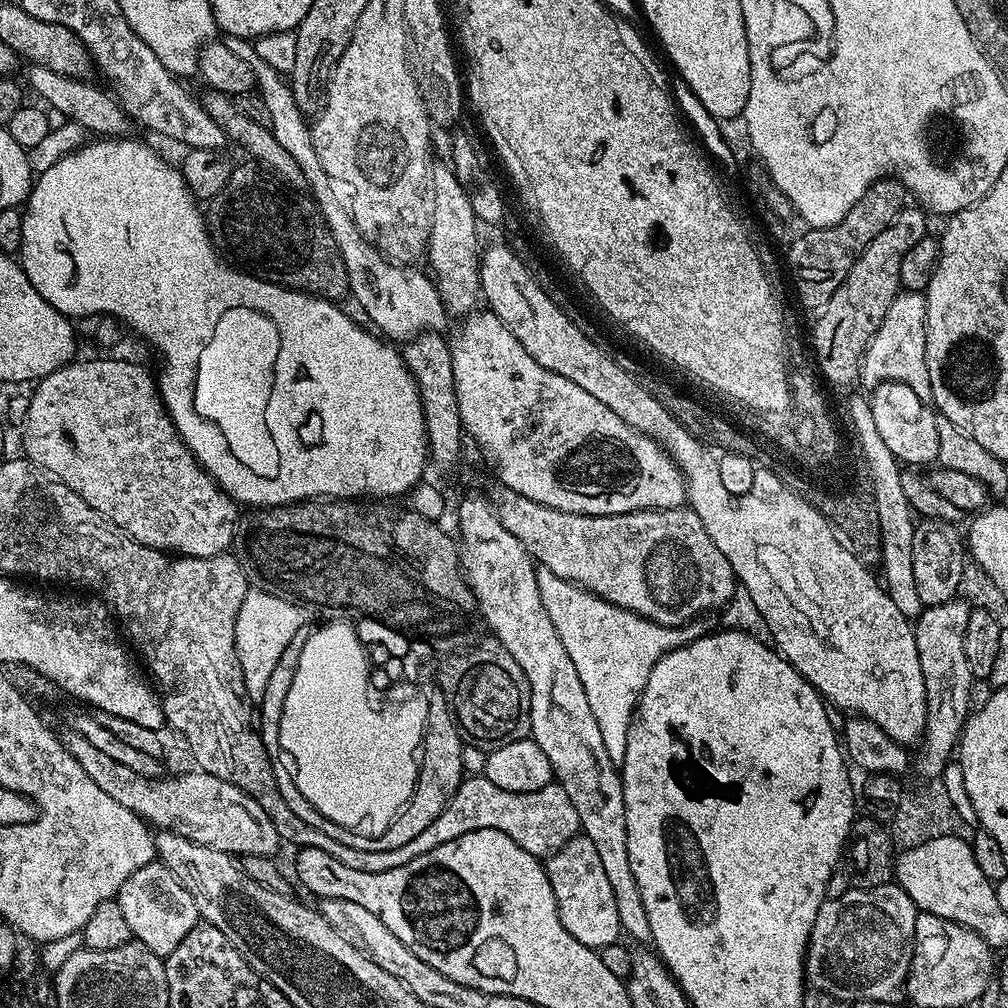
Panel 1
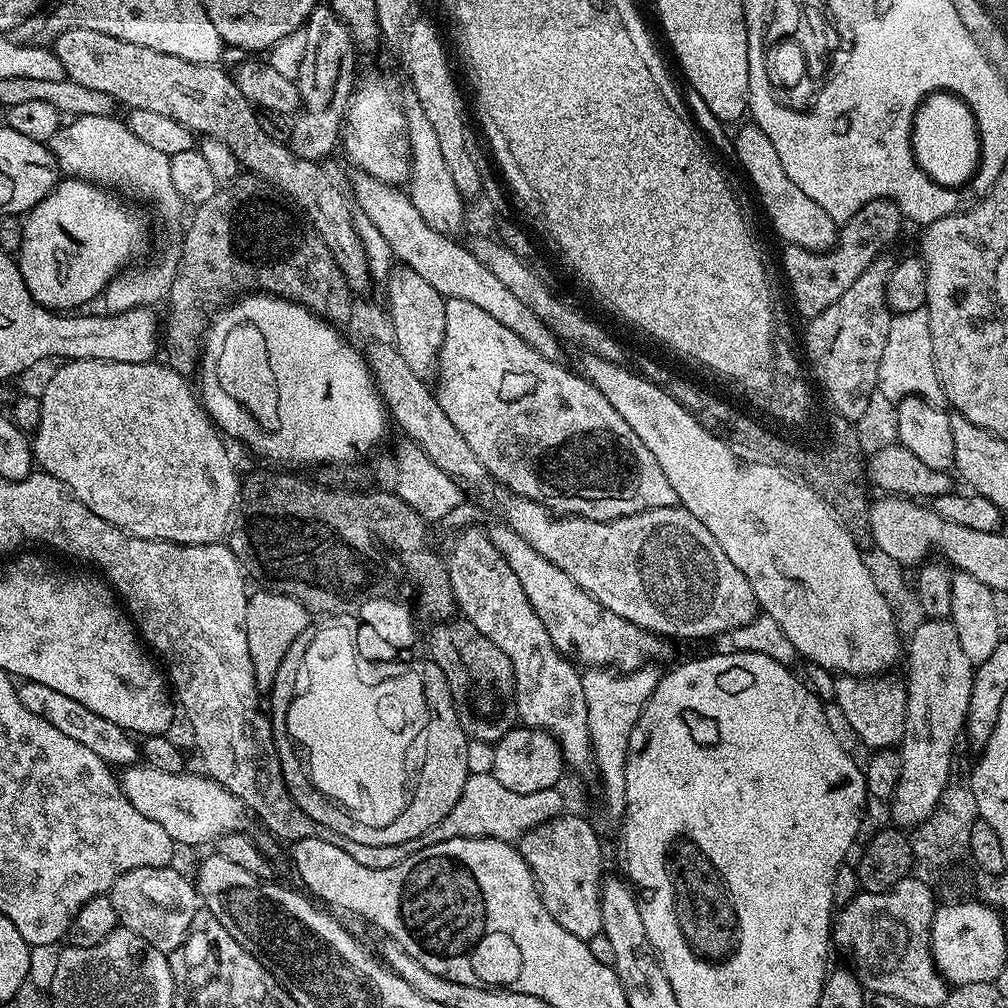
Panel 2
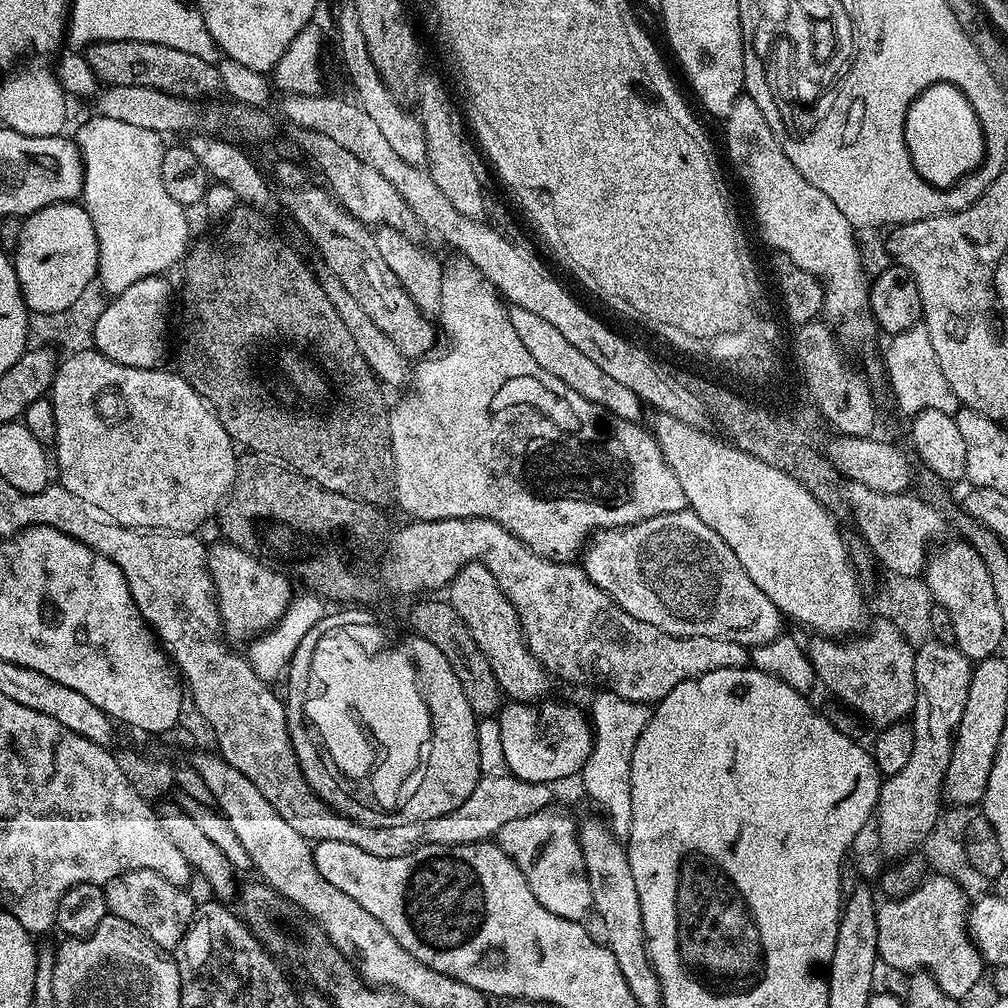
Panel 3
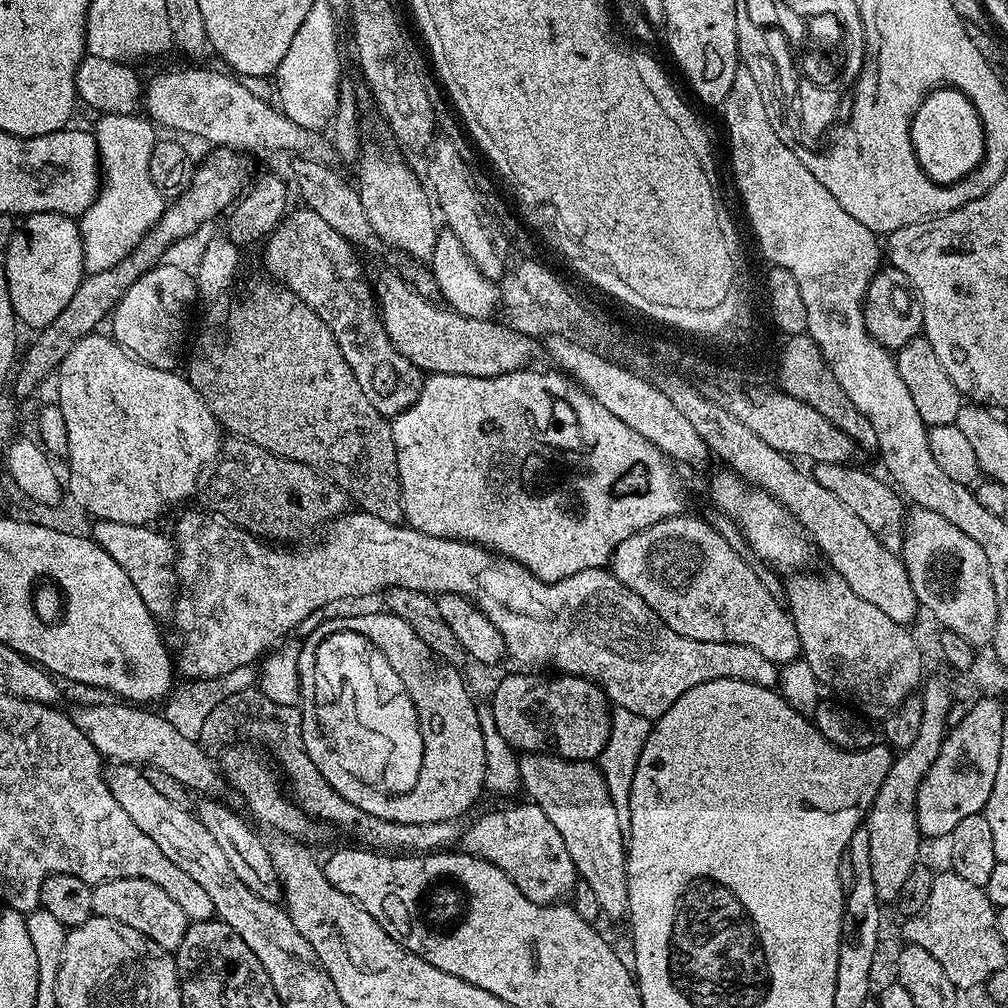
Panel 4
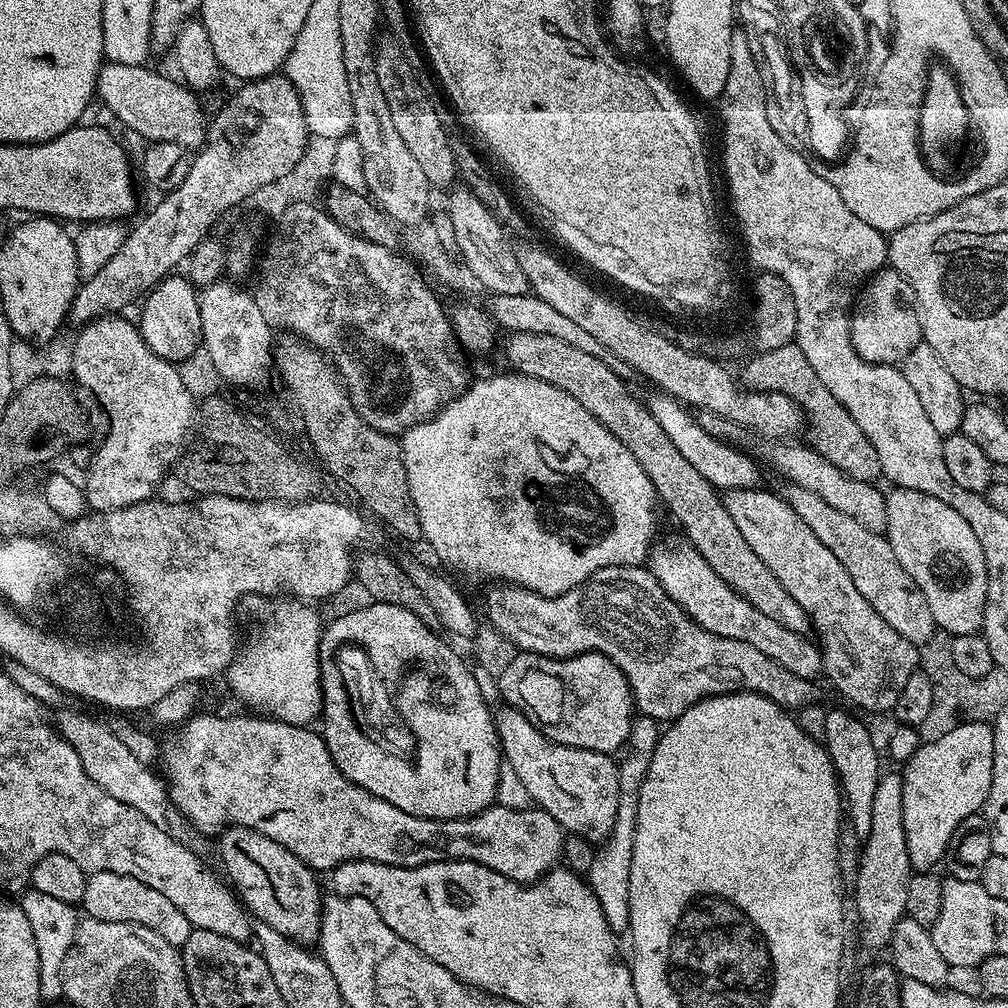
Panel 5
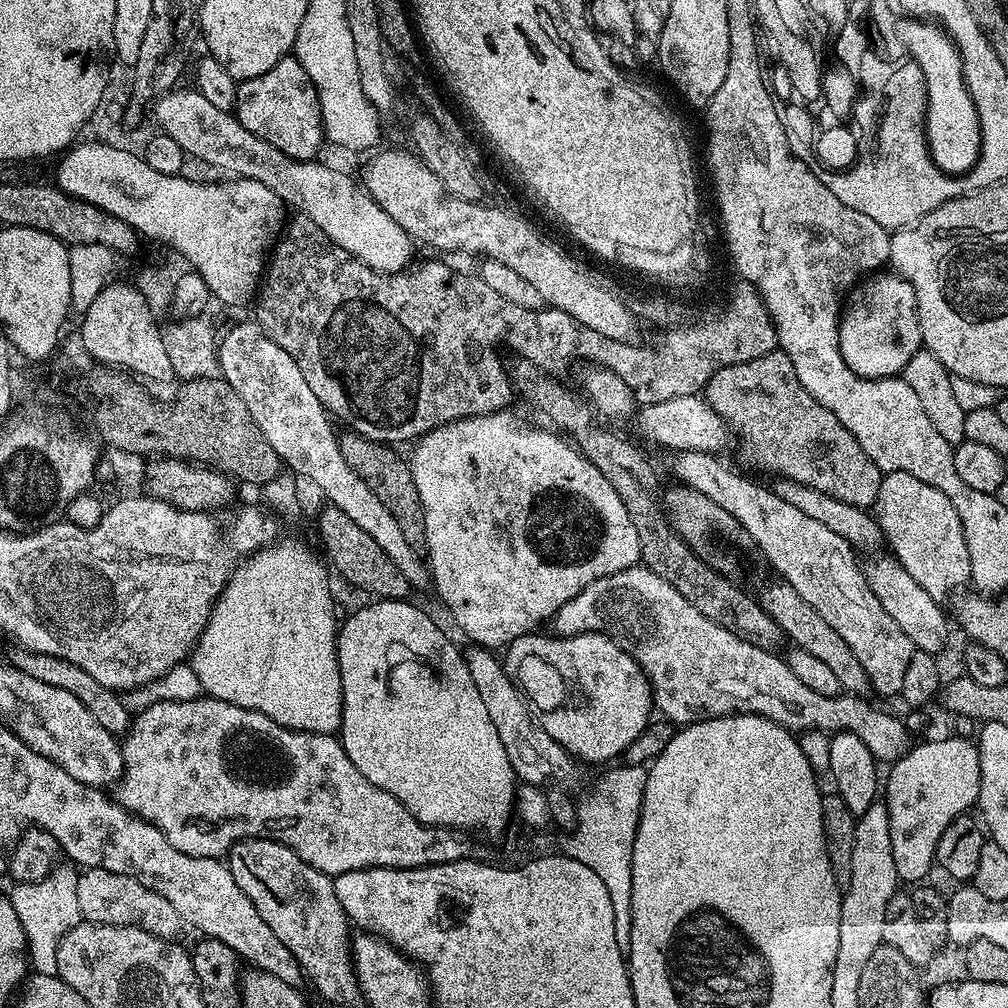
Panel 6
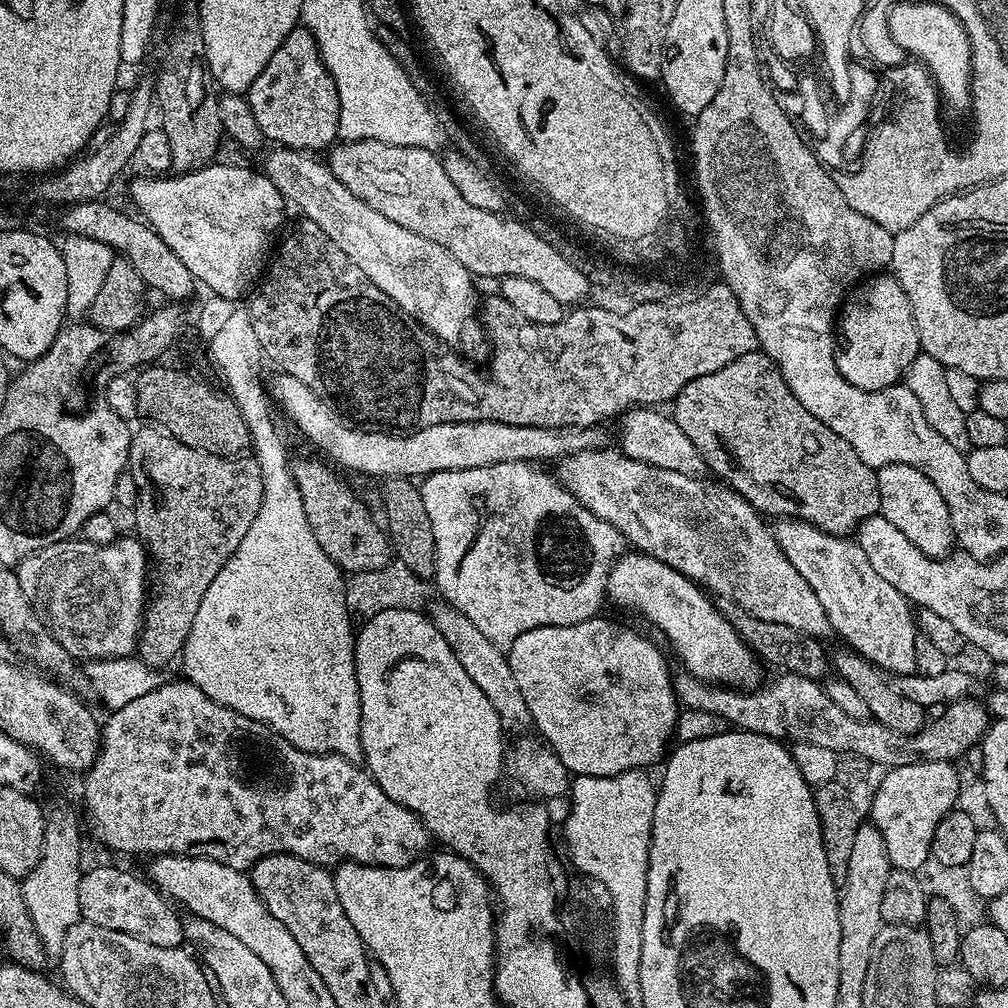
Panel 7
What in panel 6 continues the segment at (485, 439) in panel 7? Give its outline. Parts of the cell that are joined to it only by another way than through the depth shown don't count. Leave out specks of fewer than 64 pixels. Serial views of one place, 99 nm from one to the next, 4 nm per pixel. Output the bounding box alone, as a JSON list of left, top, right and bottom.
[634,395,734,453]

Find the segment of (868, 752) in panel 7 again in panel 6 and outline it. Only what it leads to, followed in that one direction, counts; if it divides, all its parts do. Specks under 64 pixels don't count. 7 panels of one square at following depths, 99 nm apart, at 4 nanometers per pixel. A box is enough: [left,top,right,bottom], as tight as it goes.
[550,566,914,762]

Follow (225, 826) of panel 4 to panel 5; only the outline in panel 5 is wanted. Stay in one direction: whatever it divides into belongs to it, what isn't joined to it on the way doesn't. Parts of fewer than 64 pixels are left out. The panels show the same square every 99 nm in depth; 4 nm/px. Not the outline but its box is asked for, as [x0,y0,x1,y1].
[219,828,322,945]

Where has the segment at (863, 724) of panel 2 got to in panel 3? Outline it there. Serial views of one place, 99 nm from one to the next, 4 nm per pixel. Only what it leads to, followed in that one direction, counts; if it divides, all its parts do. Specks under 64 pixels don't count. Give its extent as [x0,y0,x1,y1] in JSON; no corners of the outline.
[806,618,916,729]

